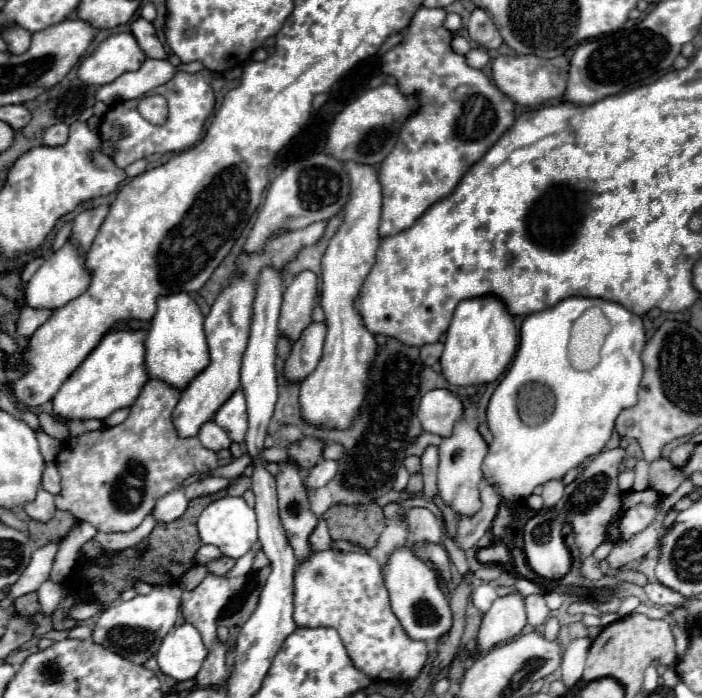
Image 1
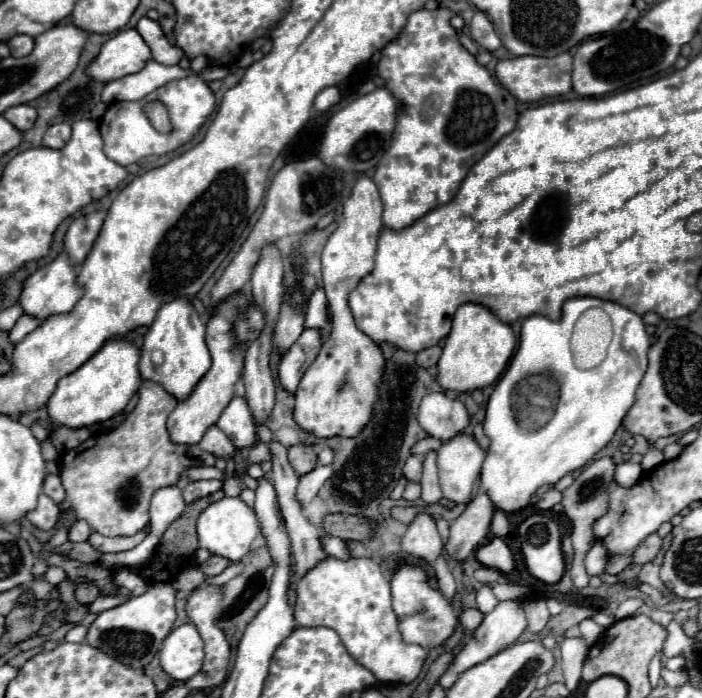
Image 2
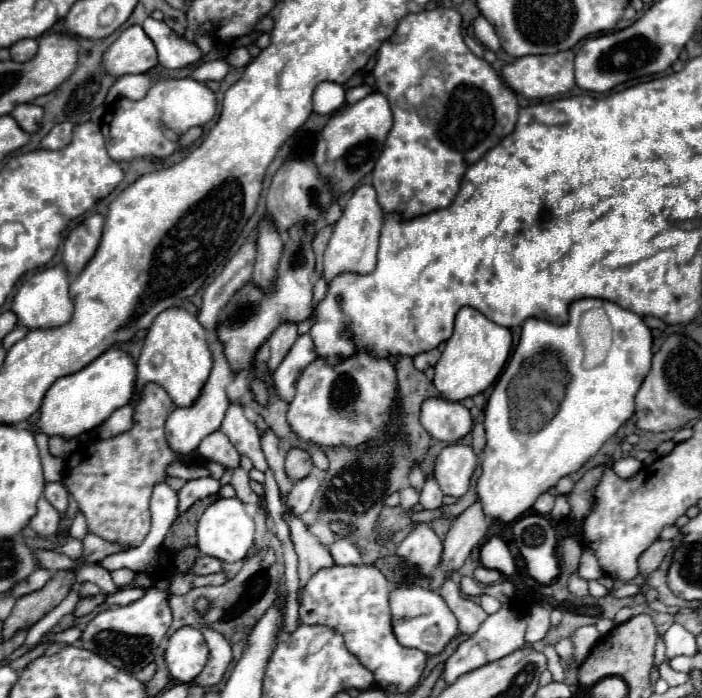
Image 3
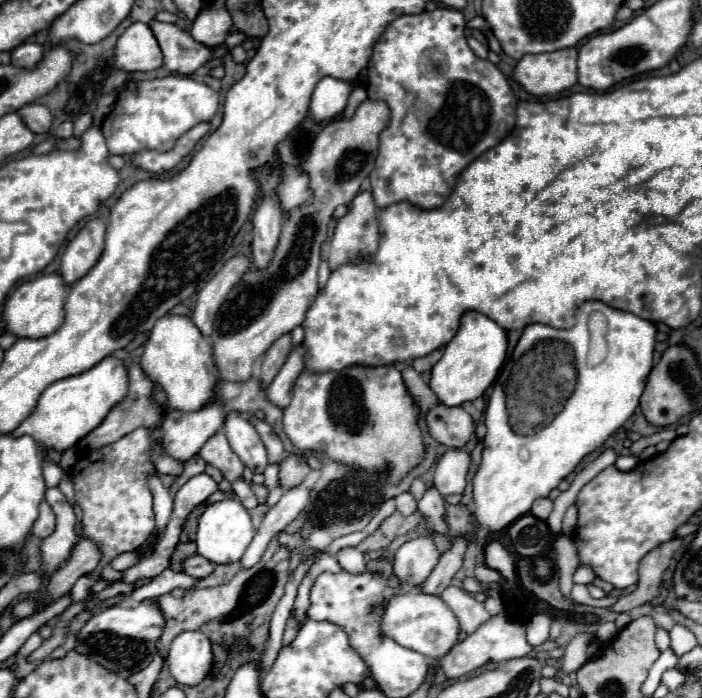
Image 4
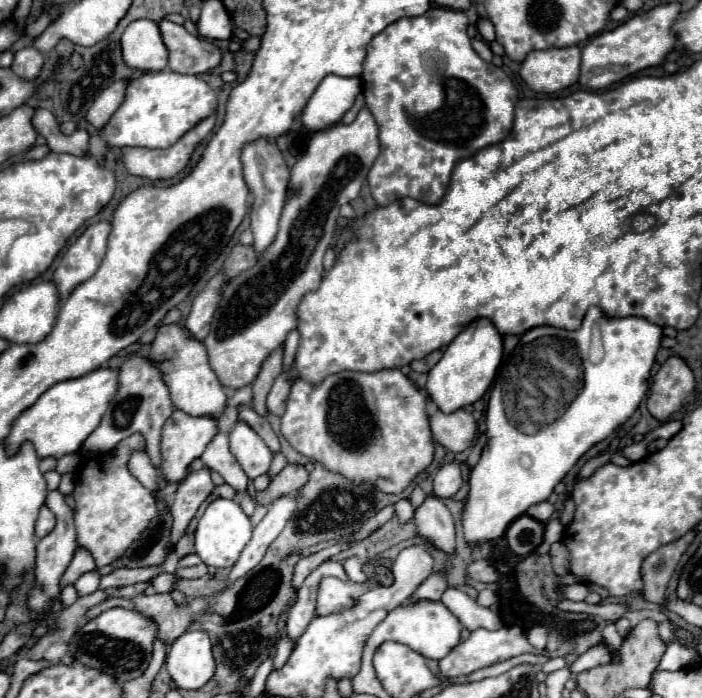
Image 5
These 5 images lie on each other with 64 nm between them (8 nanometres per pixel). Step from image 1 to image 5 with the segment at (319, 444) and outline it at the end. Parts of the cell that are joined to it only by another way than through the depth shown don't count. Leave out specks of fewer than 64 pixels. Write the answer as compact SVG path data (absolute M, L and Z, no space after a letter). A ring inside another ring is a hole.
M286 464L284 470L270 482L262 492L256 492L258 504L270 504L272 500L286 496L288 492L298 492L308 482L308 470L302 464Z

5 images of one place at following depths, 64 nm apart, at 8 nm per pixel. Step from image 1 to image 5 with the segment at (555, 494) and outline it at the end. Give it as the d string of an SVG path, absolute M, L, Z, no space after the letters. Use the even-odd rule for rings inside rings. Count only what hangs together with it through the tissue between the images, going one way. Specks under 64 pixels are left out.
M540 502L540 504L530 506L526 514L532 516L532 518L536 518L536 520L540 520L540 522L546 522L554 514L554 506L550 502Z

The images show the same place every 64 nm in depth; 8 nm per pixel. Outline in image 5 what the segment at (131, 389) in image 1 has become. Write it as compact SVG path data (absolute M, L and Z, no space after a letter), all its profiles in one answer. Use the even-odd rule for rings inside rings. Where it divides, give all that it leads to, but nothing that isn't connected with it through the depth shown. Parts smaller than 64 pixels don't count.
M96 368L90 374L74 380L64 380L48 388L36 402L30 406L12 426L12 432L6 436L4 444L10 454L18 450L18 446L30 440L36 448L38 458L54 456L62 458L64 454L74 454L88 438L88 434L100 424L108 404L118 392L118 370L116 368Z

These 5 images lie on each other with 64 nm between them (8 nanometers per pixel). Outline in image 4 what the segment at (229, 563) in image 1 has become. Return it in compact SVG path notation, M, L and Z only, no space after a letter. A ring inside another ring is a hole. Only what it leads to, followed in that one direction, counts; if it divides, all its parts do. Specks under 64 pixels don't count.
M196 554L196 556L192 556L192 558L188 558L184 562L184 572L194 576L194 578L206 578L208 574L214 572L214 568L216 566L210 560L206 560L204 556L200 556L200 554Z

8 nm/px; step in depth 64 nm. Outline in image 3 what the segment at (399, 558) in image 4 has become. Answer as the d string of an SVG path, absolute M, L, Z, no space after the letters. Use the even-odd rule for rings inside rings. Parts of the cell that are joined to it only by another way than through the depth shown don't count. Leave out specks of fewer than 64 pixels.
M416 524L412 532L400 542L398 556L420 570L420 574L430 576L442 558L442 540L428 524Z

